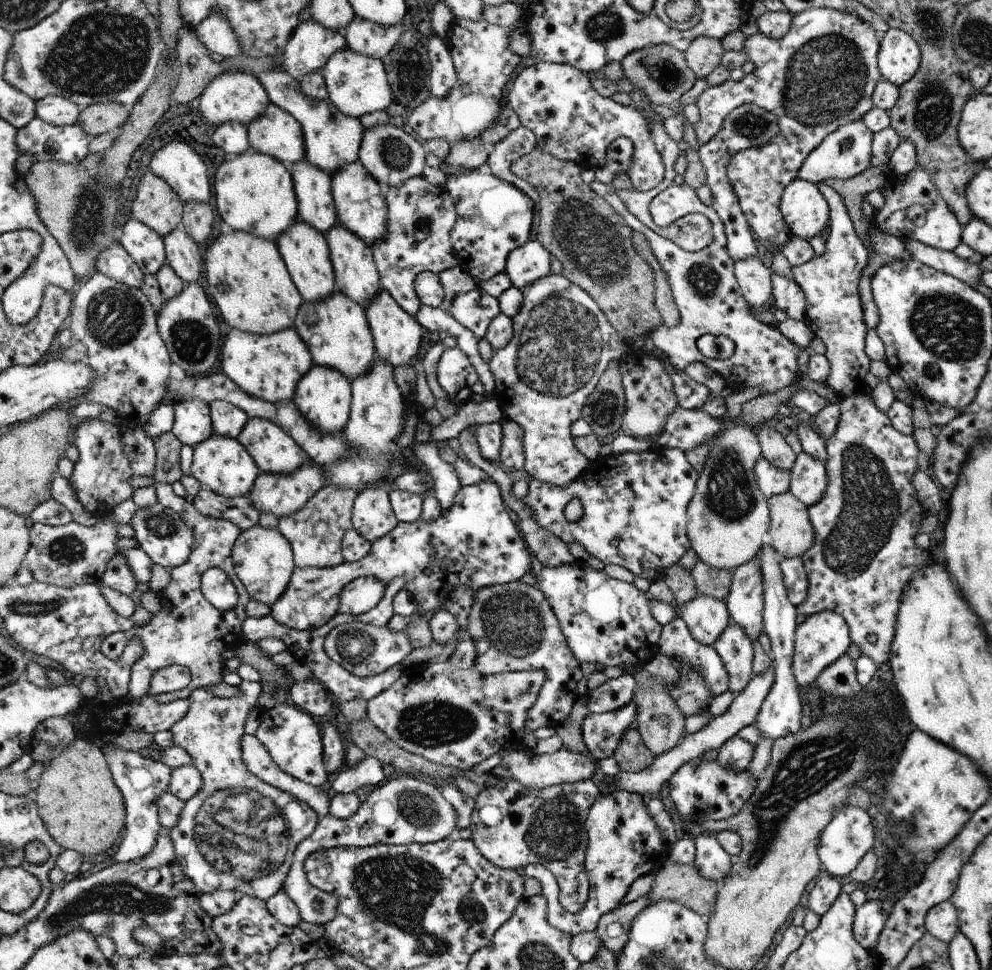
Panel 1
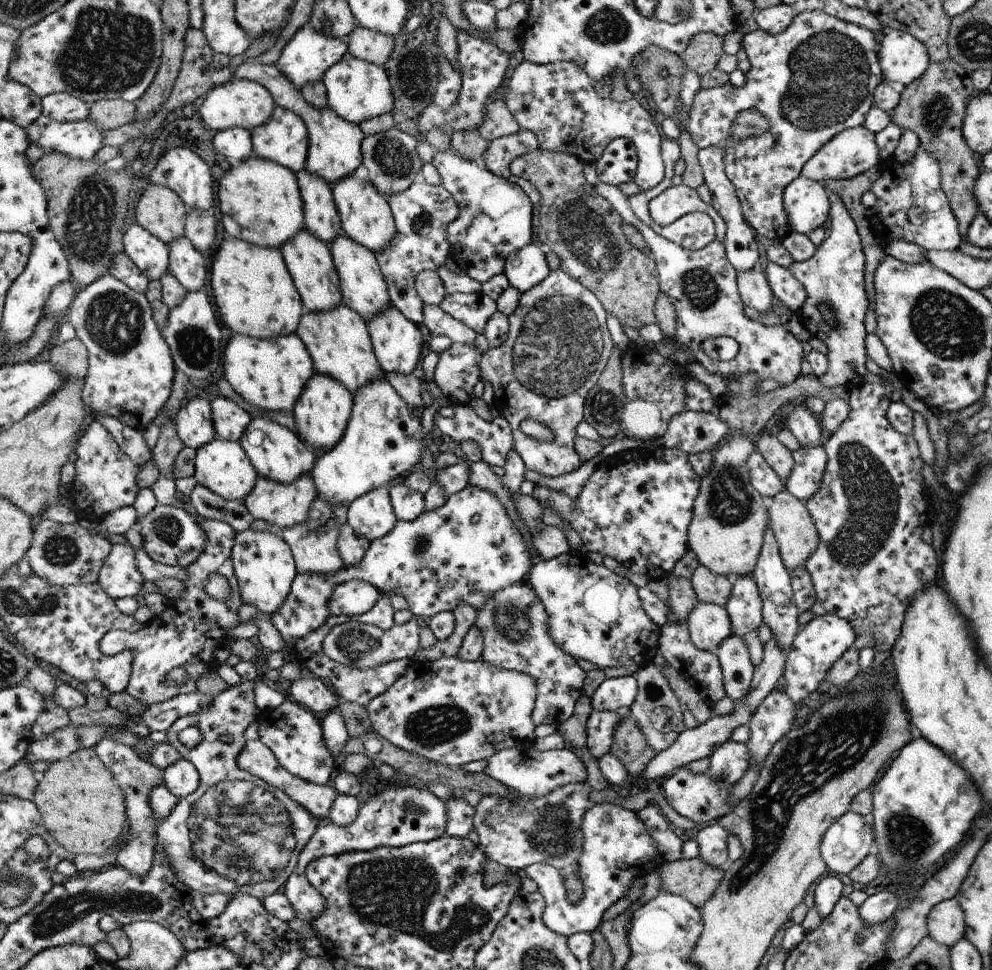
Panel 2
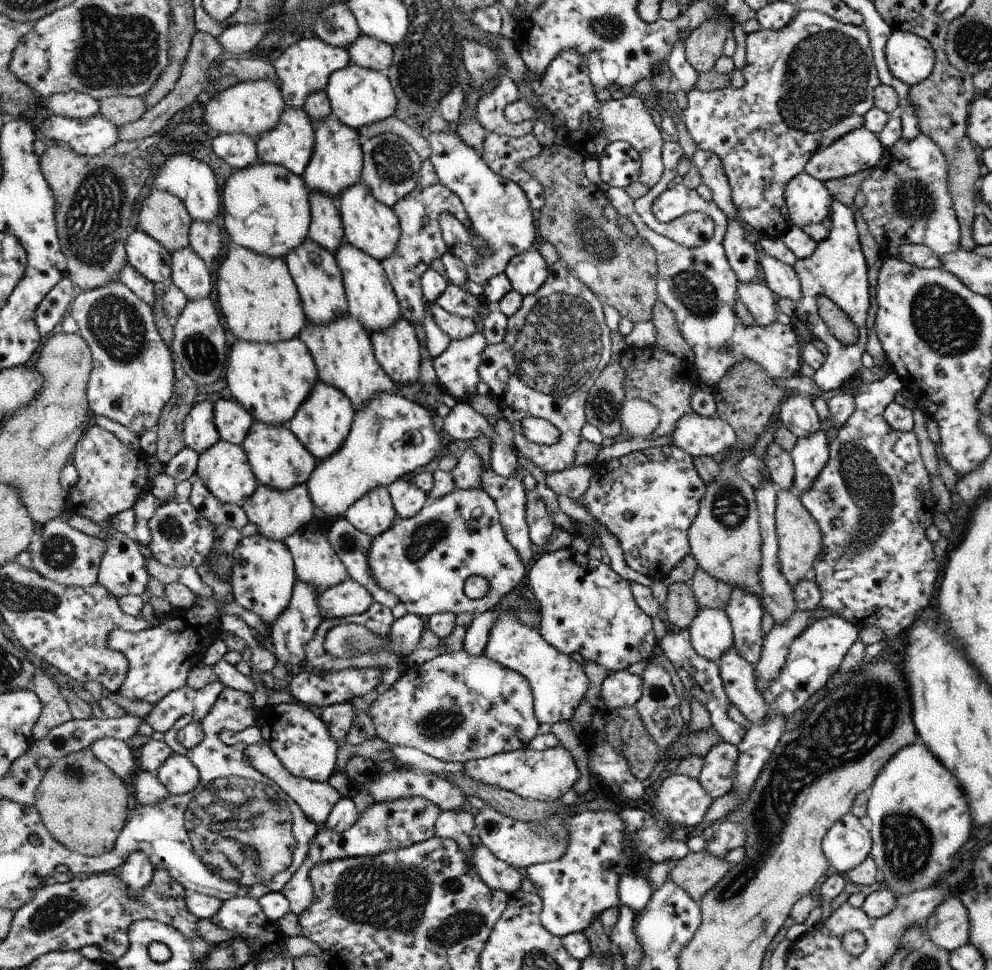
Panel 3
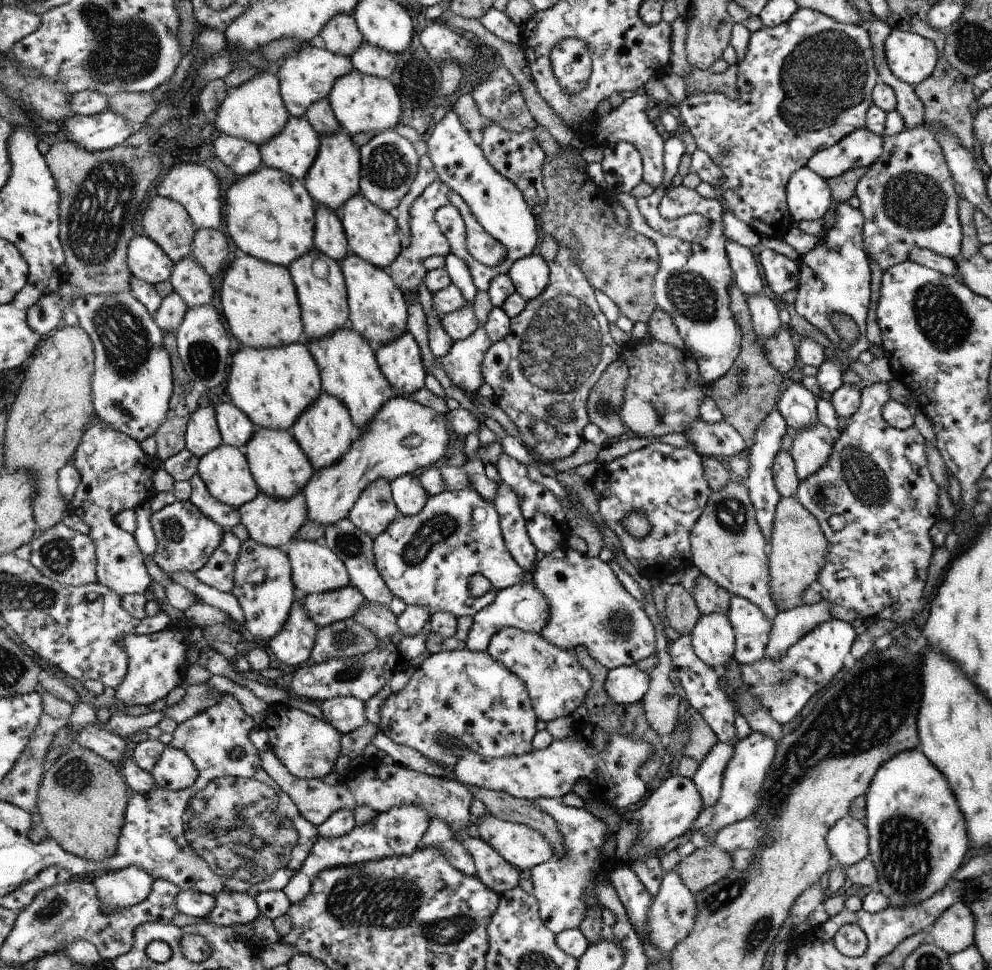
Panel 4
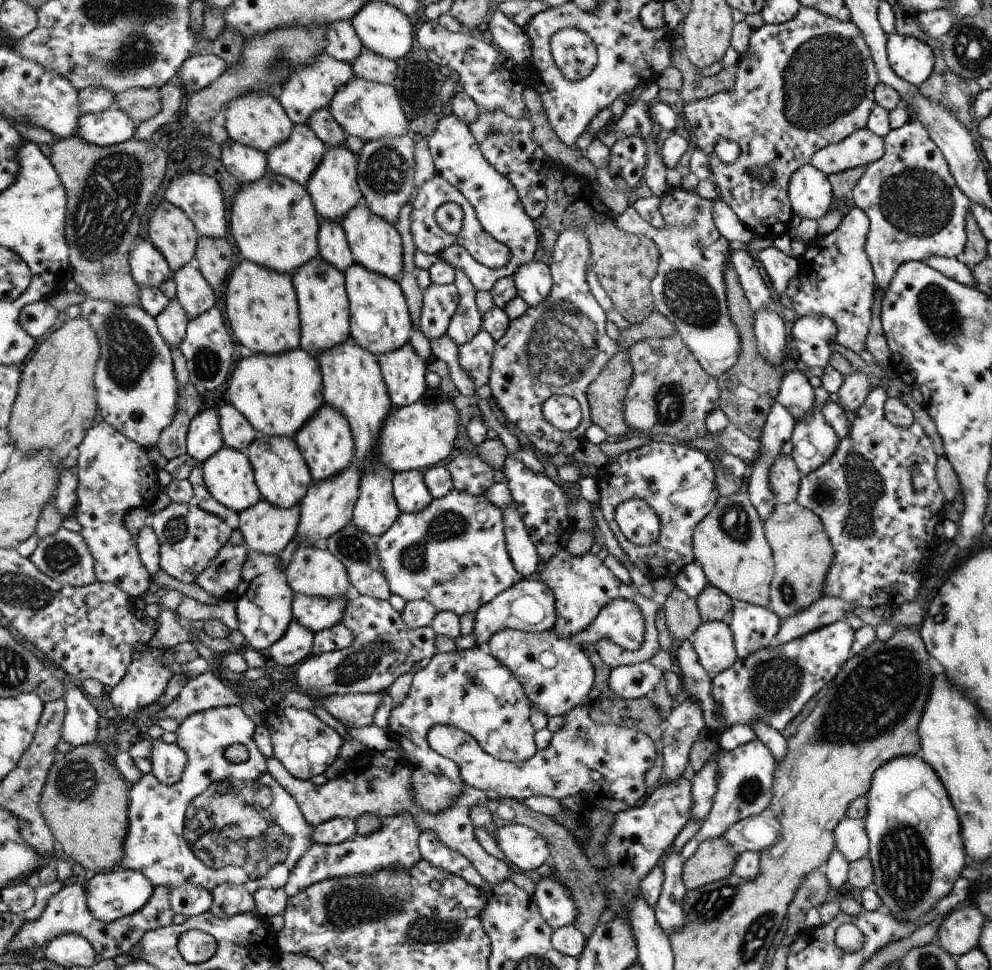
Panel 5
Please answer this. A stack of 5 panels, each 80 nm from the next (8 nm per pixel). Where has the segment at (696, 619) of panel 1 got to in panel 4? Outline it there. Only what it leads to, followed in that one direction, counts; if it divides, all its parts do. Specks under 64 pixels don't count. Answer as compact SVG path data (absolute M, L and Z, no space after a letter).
M708 613L701 615L690 636L694 652L705 663L715 668L720 676L724 675L725 666L736 652L736 632L733 630L728 614Z

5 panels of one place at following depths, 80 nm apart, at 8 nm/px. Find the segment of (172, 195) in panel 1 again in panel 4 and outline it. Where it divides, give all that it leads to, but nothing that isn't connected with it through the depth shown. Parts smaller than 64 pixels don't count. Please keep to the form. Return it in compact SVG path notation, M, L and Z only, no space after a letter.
M160 194L154 196L143 214L142 228L174 264L192 254L196 226L182 203Z

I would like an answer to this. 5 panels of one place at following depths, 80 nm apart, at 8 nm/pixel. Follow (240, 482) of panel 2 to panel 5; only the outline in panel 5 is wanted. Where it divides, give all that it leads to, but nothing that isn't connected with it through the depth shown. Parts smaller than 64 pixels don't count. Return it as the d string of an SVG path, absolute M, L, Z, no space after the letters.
M224 444L216 454L213 454L212 458L199 465L208 492L221 505L234 512L235 517L239 512L249 509L250 506L256 505L262 499L261 490L257 486L253 474L253 466L245 452L227 447Z

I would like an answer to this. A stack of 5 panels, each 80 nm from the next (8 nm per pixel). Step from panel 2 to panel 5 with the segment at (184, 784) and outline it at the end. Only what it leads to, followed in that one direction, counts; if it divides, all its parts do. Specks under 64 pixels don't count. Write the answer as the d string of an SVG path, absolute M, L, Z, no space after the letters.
M161 738L153 739L151 773L166 785L176 784L187 766L188 757L176 743L168 744Z

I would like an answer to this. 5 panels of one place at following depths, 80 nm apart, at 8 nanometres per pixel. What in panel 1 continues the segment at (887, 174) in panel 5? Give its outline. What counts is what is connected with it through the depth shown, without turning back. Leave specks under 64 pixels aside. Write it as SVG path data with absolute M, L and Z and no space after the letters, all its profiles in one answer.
M918 165L902 181L891 171L887 177L888 180L881 189L886 202L883 209L877 210L872 220L875 227L883 233L894 235L901 241L905 238L919 240L926 246L943 251L953 251L962 243L963 226L936 190L931 176L922 167Z

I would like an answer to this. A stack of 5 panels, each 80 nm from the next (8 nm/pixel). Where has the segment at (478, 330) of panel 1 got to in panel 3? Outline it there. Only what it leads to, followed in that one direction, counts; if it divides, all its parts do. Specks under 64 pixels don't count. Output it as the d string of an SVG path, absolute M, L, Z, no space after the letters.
M454 284L448 285L448 288L438 298L436 306L442 307L450 314L473 321L489 313L488 302L482 296L477 297Z

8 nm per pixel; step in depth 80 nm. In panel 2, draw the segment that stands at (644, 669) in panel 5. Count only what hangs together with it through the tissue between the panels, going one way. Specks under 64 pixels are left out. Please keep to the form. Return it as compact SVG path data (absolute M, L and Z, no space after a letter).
M634 674L602 681L591 696L594 711L624 711L634 702L638 683Z

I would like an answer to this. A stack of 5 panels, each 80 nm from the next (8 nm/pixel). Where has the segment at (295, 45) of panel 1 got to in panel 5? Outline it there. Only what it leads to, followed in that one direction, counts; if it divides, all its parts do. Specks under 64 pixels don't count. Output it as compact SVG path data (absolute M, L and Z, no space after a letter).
M322 52L310 66L302 66L302 70L294 70L290 80L279 89L277 97L294 125L306 124L308 126L312 114L329 108L338 88L352 82L352 78L354 78L354 71L350 63L340 62L337 58L332 58L329 54Z

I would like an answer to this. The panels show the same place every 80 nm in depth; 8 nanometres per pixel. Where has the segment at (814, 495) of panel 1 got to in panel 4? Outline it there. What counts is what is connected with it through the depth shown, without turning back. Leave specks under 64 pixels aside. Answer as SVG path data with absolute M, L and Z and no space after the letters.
M820 422L812 428L792 432L792 435L793 446L789 453L796 463L798 478L807 480L829 462L836 435Z

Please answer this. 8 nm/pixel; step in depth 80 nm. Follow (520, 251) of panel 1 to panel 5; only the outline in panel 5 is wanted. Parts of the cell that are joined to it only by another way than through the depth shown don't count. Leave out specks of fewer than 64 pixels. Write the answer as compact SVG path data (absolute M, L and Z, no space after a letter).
M532 260L522 265L512 276L516 283L517 296L525 299L529 306L536 306L550 294L553 280L548 263Z

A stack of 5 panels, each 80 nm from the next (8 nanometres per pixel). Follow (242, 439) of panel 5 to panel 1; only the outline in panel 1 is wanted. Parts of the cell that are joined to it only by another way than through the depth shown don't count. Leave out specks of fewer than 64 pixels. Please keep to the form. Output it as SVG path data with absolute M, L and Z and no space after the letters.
M217 400L210 404L213 432L223 437L238 438L249 422L249 415L241 407L228 401Z

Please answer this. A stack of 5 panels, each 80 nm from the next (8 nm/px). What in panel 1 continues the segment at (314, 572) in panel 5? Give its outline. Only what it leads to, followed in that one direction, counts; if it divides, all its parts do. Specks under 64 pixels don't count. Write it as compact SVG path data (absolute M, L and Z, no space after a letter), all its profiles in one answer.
M326 484L304 508L279 520L277 528L291 544L296 567L325 569L345 562L344 536L353 529L353 504L359 492L354 487Z

